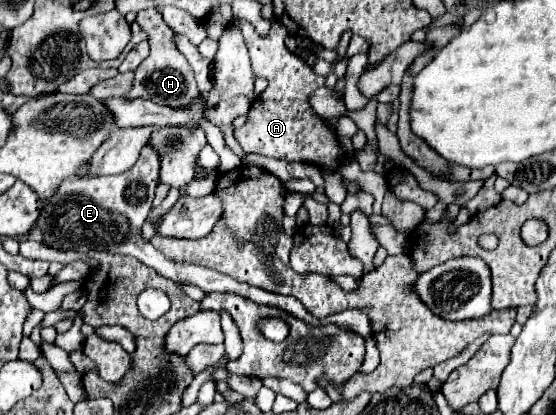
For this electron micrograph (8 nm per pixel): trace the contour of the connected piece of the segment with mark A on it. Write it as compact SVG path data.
M236 22L242 30L254 74L266 78L270 84L262 92L260 98L254 100L248 112L248 122L242 128L236 128L236 140L248 154L286 158L286 160L302 160L320 164L322 168L340 168L342 148L336 140L336 132L326 126L326 122L308 106L308 96L324 86L324 78L320 78L300 56L292 54L284 46L286 28L274 22L268 36L258 36L250 22Z

